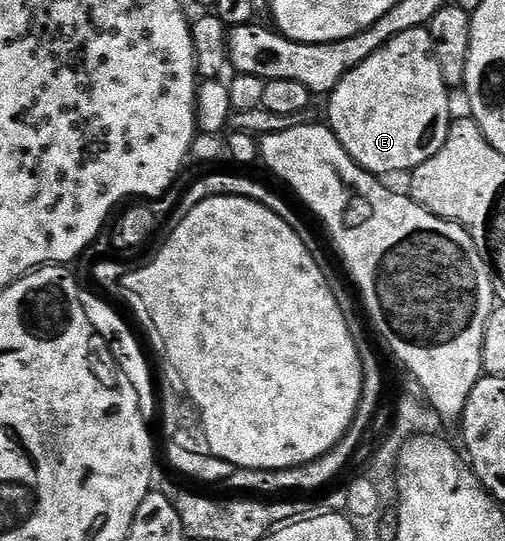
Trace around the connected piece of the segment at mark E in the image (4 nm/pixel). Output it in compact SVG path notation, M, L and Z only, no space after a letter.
M428 28L406 29L406 33L398 33L394 41L382 45L378 53L366 57L362 65L350 69L350 73L346 73L342 81L338 81L338 85L326 99L326 123L353 161L372 175L389 177L395 171L410 173L418 165L422 165L422 161L430 161L430 157L434 157L434 153L438 153L438 149L442 149L446 141L454 118L448 95L450 88L446 81L442 81L442 69L438 69Z

